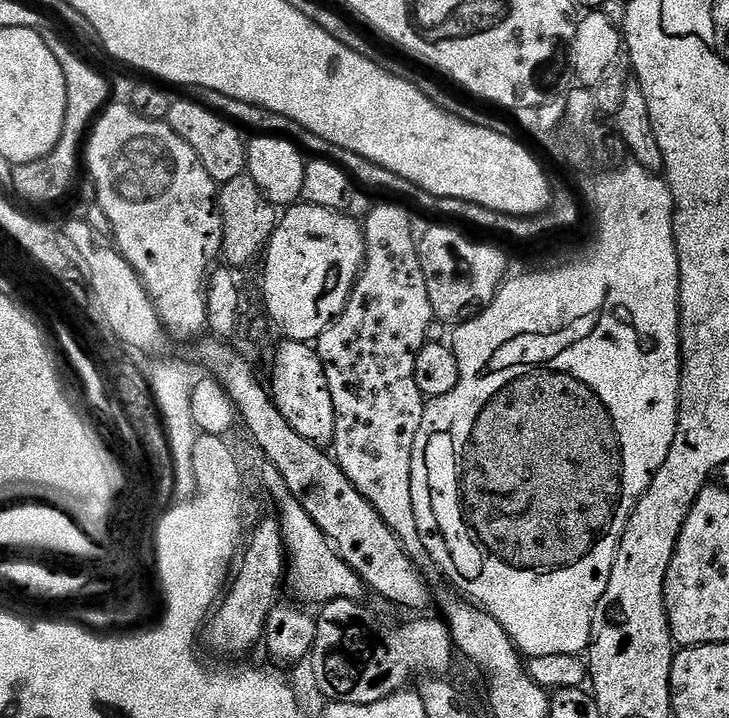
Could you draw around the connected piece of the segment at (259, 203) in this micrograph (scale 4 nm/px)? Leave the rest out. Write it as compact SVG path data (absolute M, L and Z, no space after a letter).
M247 174L219 185L218 207L222 218L220 250L223 263L241 270L240 268L247 266L248 260L254 259L256 255L259 257L267 249L268 241L272 239L278 223L277 209L264 197L260 187Z

